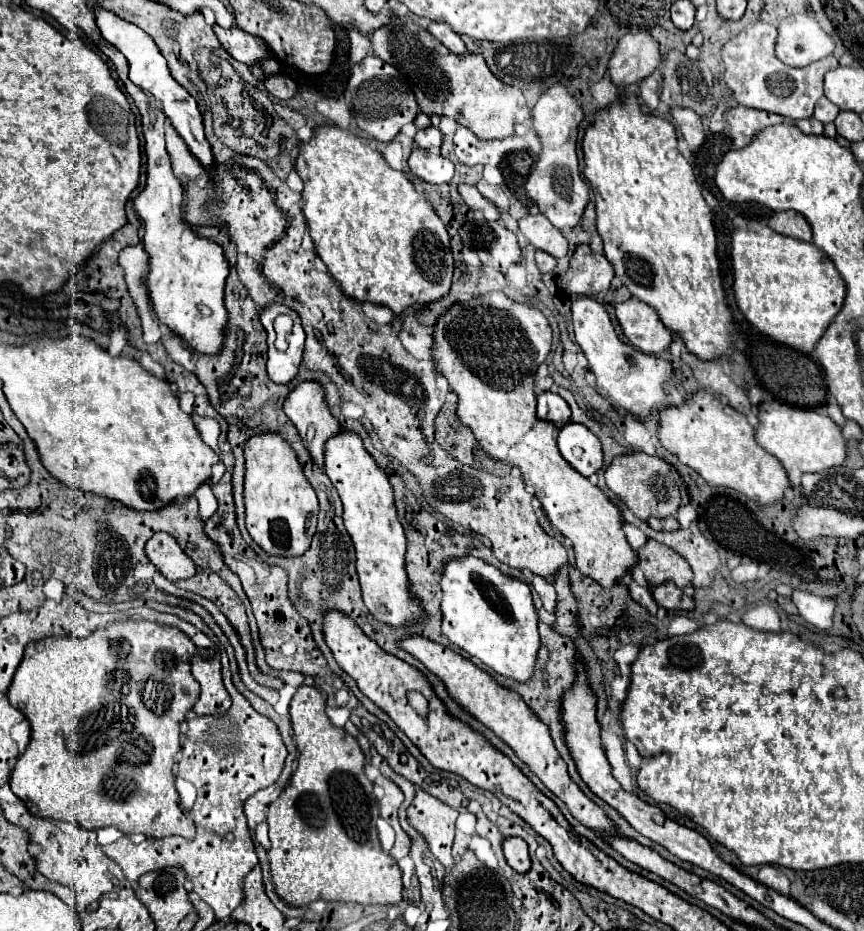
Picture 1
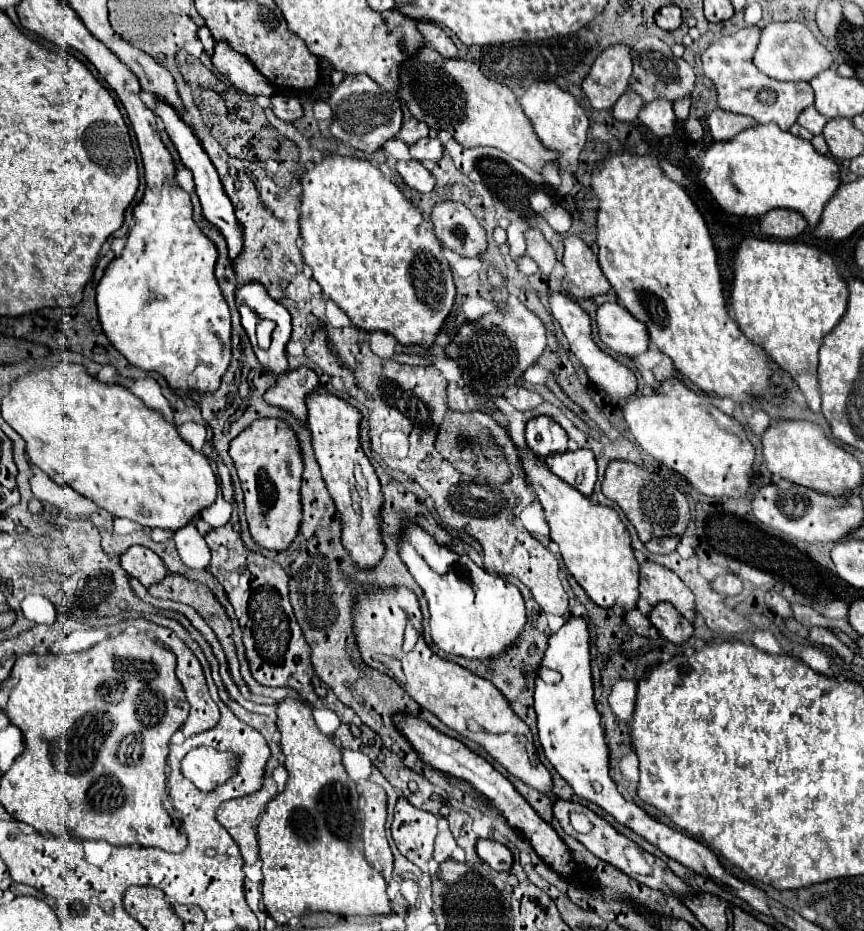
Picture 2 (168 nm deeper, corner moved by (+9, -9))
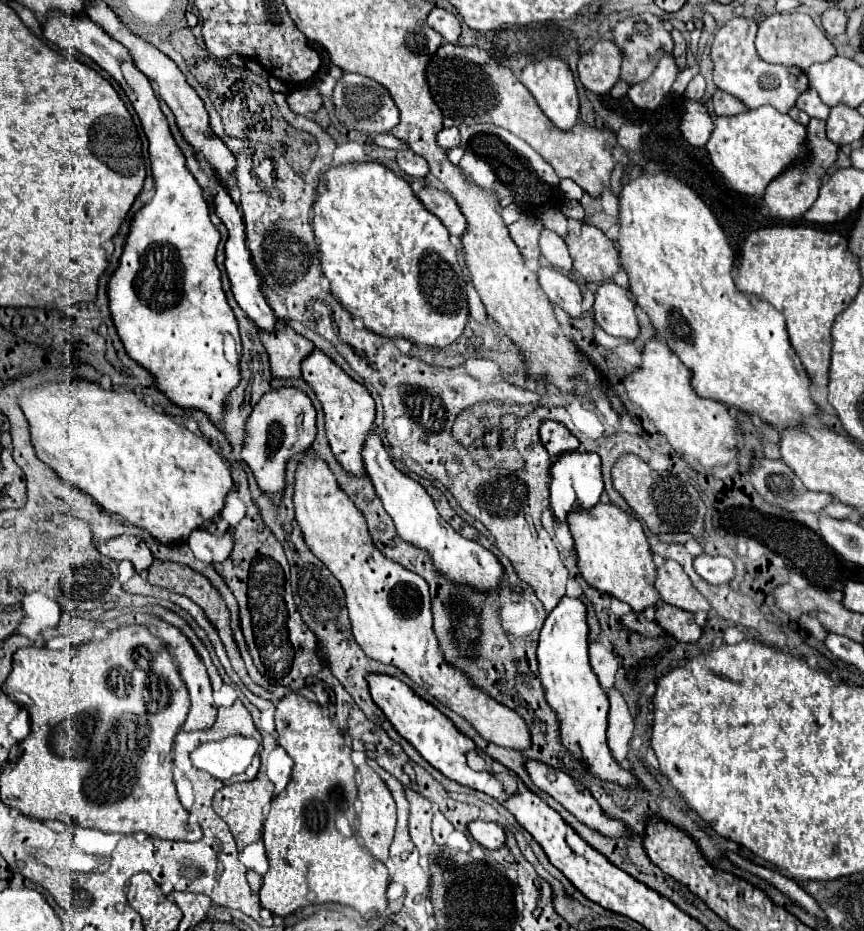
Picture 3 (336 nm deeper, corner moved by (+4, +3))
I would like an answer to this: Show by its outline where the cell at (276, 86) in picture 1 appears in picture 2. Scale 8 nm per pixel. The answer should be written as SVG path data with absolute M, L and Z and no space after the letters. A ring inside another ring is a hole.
M271 96L271 102L275 116L279 116L285 122L295 122L303 116L303 106L293 96Z

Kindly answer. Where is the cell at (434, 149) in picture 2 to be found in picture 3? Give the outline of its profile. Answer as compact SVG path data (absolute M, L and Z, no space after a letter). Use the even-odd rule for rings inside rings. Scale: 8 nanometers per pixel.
M452 126L452 128L442 128L438 134L436 134L436 142L442 146L442 148L454 148L458 146L460 142L460 134L458 134L458 128Z

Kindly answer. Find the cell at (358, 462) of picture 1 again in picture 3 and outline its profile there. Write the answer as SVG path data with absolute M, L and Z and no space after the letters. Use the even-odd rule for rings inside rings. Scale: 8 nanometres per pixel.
M314 350L304 362L302 362L302 378L308 382L308 386L314 390L316 398L322 404L324 410L324 420L326 420L326 436L328 444L340 462L340 466L356 478L368 476L364 462L362 462L362 448L364 440L372 430L374 422L374 400L370 392L354 382L344 370L340 370L324 352Z

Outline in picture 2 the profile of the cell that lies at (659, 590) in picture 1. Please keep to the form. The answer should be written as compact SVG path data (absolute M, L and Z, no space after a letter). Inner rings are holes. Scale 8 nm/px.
M657 604L651 610L649 620L659 630L659 634L673 644L683 644L693 634L691 622L685 620L671 604Z

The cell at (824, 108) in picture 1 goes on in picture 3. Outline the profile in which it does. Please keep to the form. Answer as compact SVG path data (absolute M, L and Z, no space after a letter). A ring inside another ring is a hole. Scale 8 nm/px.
M810 88L806 92L802 92L802 96L798 98L796 106L806 112L810 118L818 118L818 120L826 120L830 114L830 108L820 100L820 96Z

